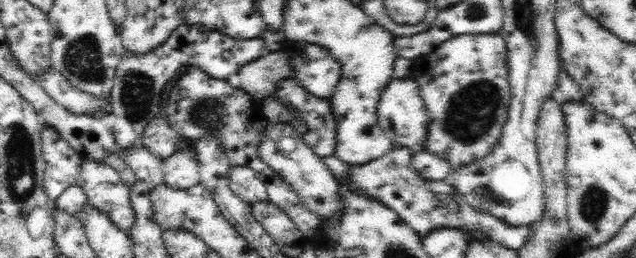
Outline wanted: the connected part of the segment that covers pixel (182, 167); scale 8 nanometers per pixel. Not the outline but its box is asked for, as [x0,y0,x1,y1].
[163,150,201,189]

